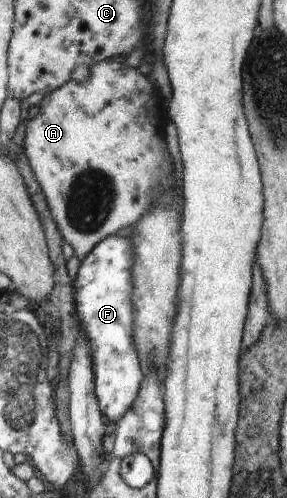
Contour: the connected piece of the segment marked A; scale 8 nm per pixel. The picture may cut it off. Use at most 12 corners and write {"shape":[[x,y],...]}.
{"shape":[[102,61],[21,142],[80,261],[168,187],[167,107]]}

